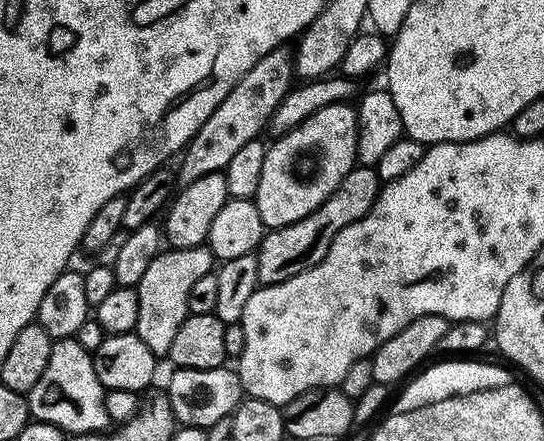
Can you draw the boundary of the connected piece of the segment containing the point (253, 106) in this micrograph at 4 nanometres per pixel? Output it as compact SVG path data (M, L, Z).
M287 46L276 48L258 60L234 85L229 95L221 101L216 111L201 125L200 131L183 150L182 163L175 170L175 188L190 186L206 174L225 170L228 160L232 159L244 144L255 140L267 126L272 111L288 93L294 80L293 56Z

